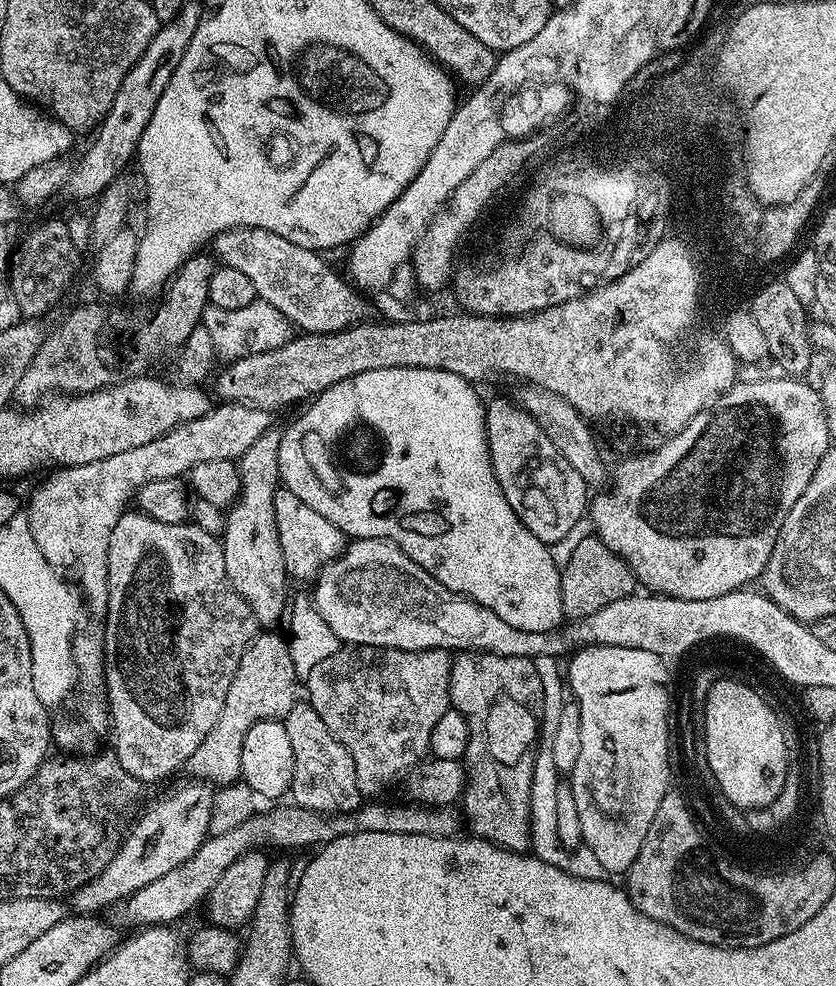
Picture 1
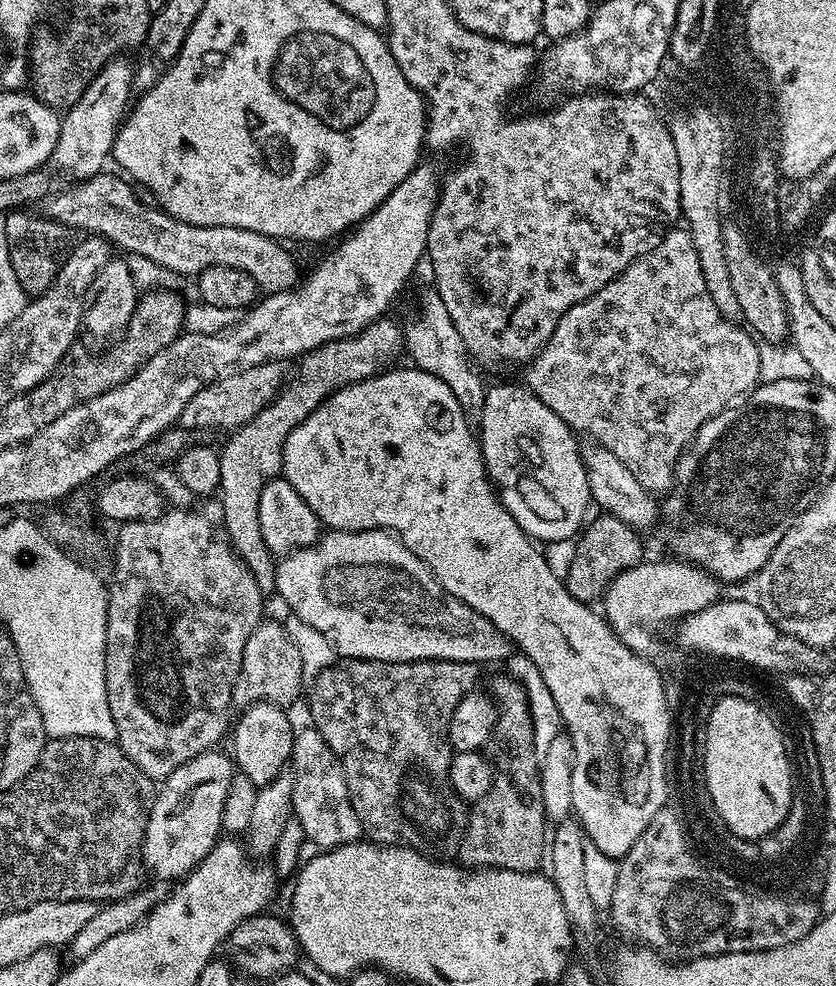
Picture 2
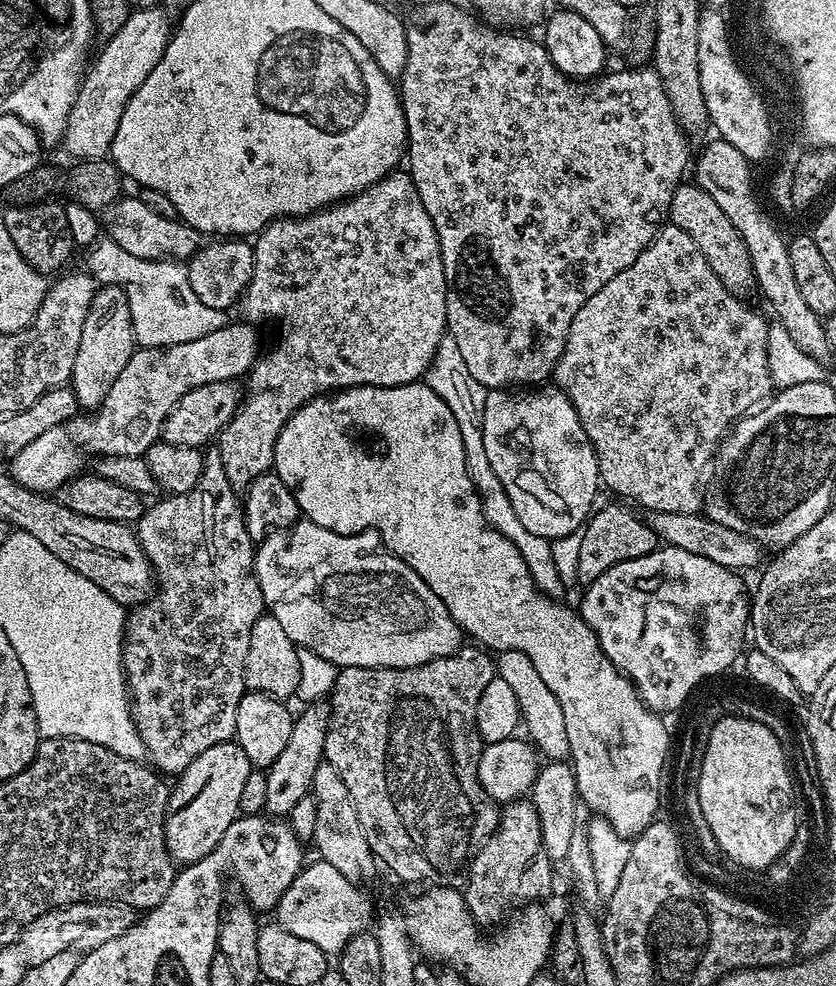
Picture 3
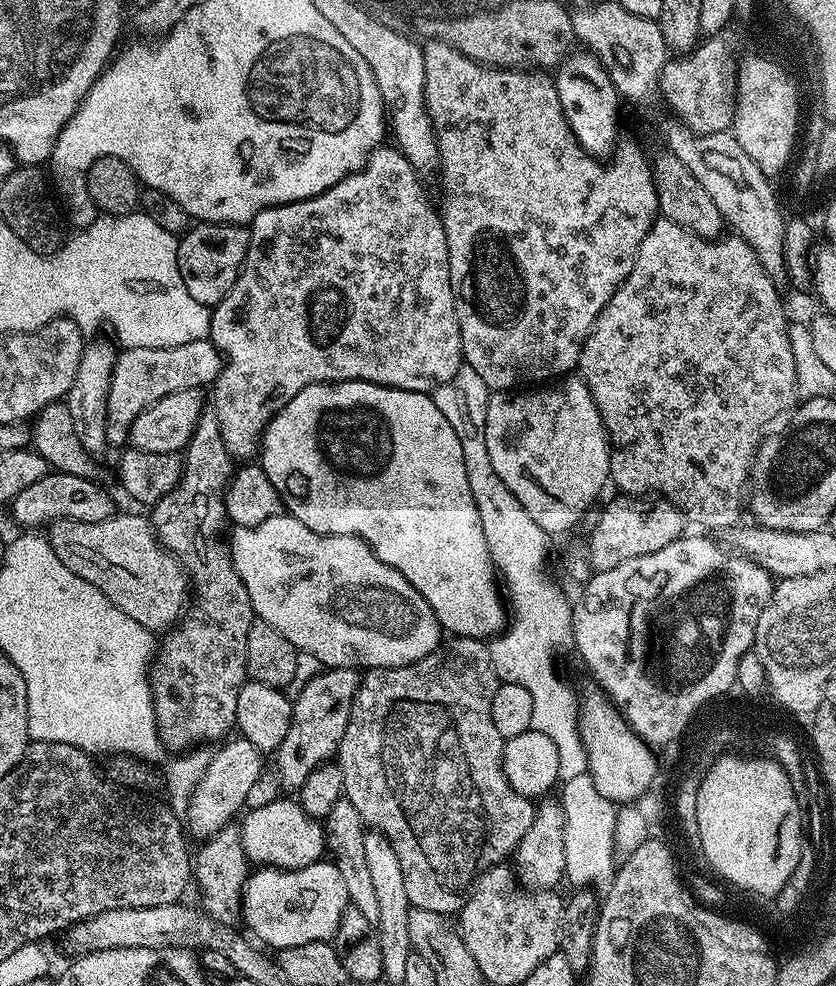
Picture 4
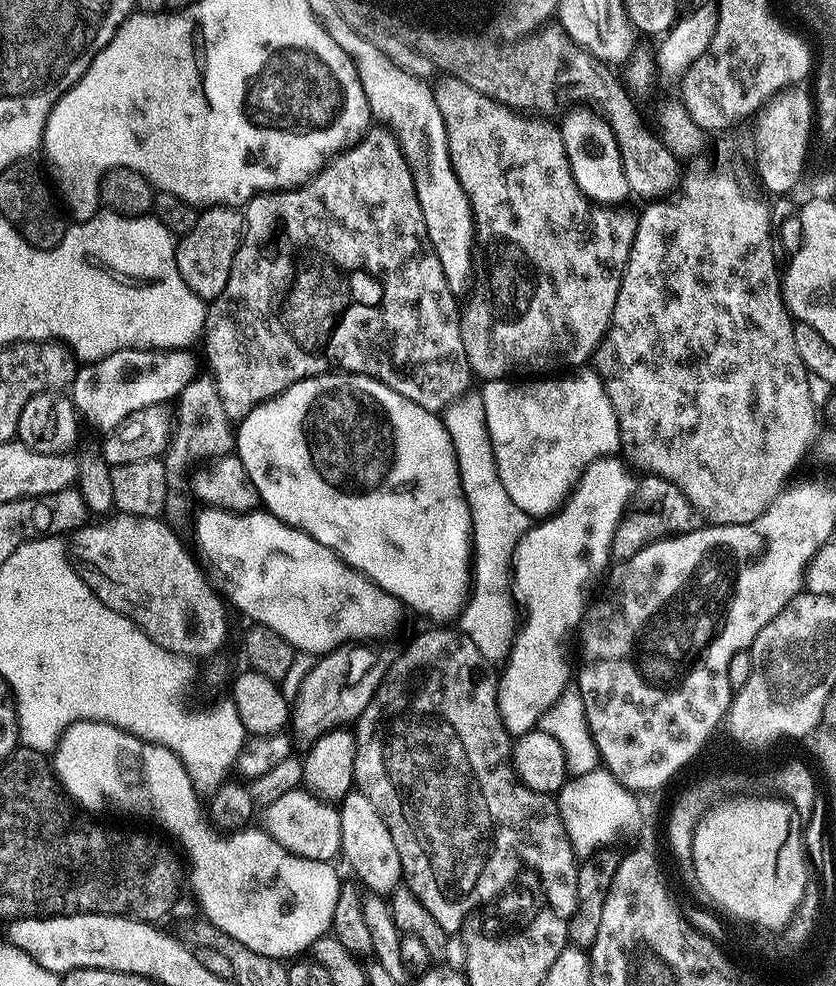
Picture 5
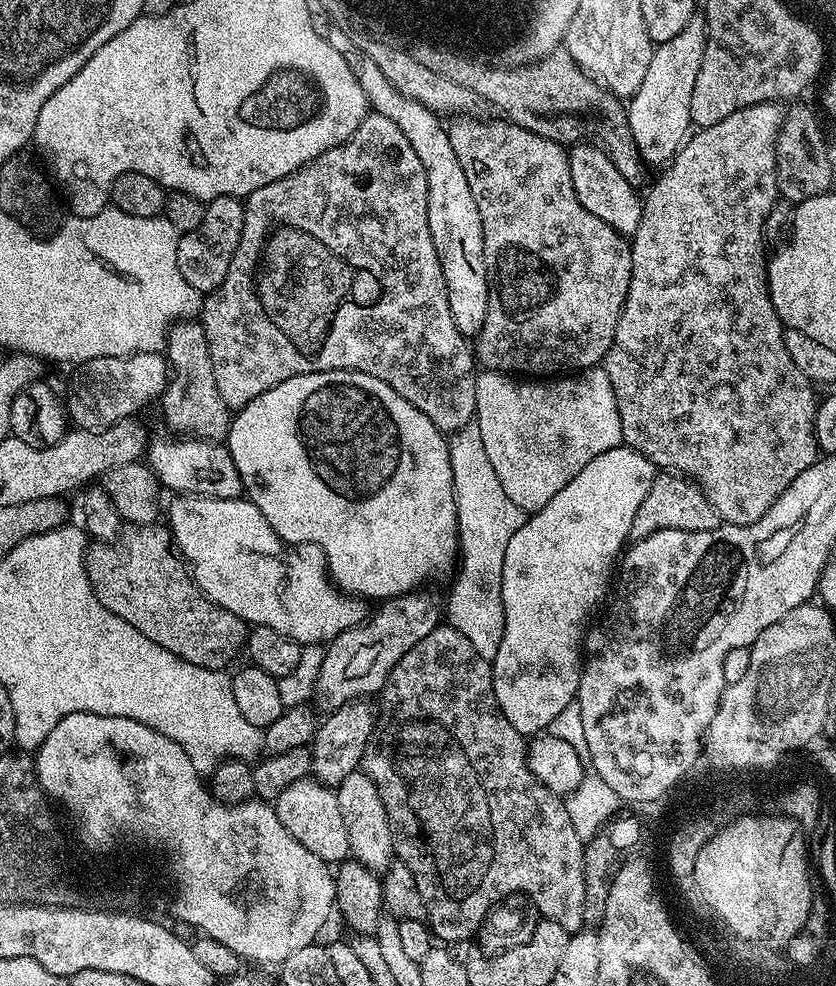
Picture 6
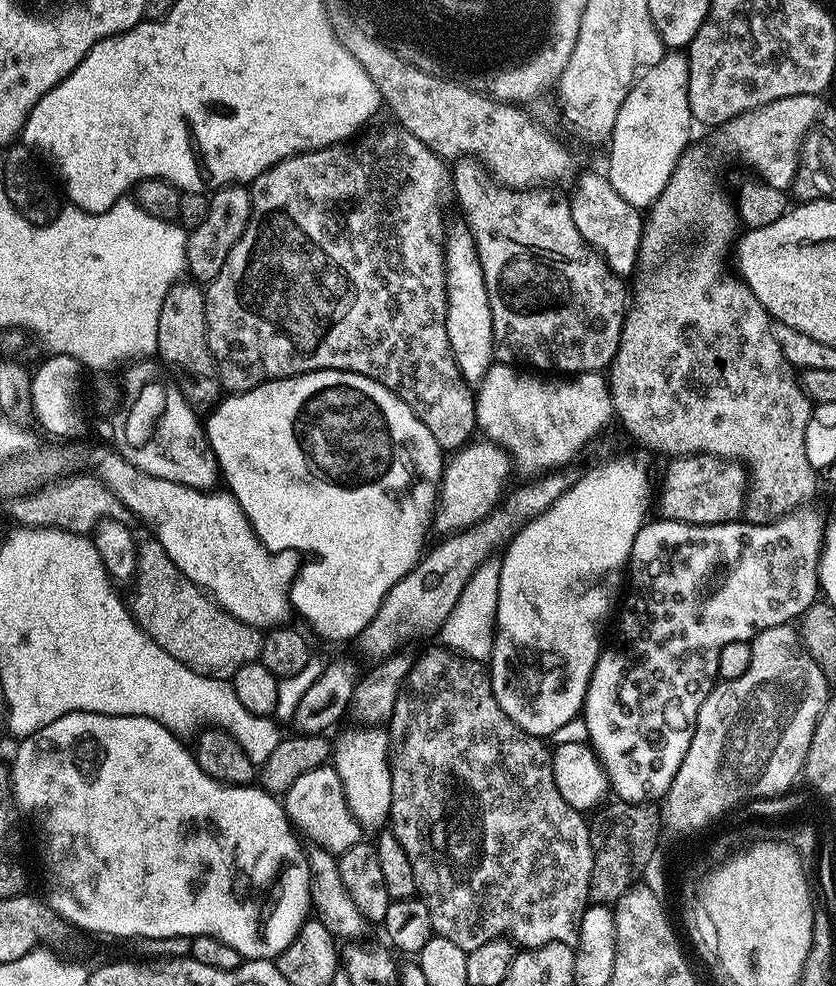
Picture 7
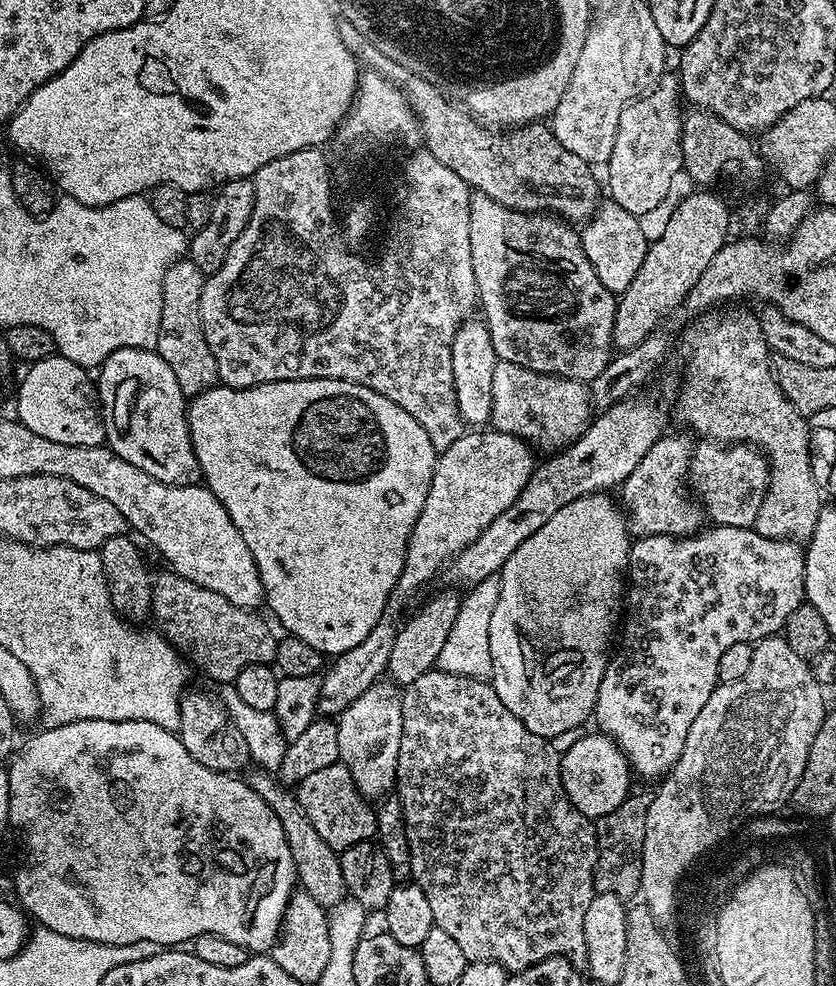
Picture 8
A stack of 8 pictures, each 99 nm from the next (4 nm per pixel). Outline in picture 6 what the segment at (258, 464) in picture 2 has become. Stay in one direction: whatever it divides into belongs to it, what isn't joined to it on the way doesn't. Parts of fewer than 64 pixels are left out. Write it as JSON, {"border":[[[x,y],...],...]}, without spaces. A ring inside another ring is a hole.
{"border":[[[365,116],[349,140],[326,150],[286,178],[278,178],[247,196],[244,205],[244,229],[240,245],[234,254],[234,262],[230,262],[230,270],[222,286],[203,297],[202,323],[206,330],[206,342],[210,346],[210,362],[214,362],[214,382],[218,382],[218,394],[222,394],[222,402],[226,402],[229,410],[246,407],[254,402],[254,398],[258,398],[258,394],[266,394],[266,390],[286,382],[286,378],[311,372],[337,372],[345,368],[348,372],[370,374],[386,382],[386,386],[402,394],[402,398],[406,398],[410,406],[422,410],[422,414],[426,414],[426,418],[430,418],[430,422],[434,422],[434,426],[445,434],[457,432],[459,428],[467,428],[473,423],[476,414],[474,386],[478,364],[474,359],[469,337],[462,335],[458,326],[454,326],[454,314],[450,314],[450,298],[442,266],[434,250],[434,238],[430,238],[426,170],[422,170],[422,162],[418,162],[414,146],[406,142],[406,134],[402,134],[402,130],[385,116]]]}

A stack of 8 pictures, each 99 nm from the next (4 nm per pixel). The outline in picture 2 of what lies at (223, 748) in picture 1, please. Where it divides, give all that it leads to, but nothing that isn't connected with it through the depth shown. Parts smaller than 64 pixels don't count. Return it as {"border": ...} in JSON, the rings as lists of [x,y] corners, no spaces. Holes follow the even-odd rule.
{"border":[[[265,618],[250,634],[246,641],[246,650],[242,650],[242,666],[238,670],[238,678],[232,691],[232,708],[243,710],[251,704],[275,702],[281,706],[289,706],[300,696],[300,687],[306,684],[302,670],[301,655],[297,647],[290,642],[290,636],[279,619]]]}

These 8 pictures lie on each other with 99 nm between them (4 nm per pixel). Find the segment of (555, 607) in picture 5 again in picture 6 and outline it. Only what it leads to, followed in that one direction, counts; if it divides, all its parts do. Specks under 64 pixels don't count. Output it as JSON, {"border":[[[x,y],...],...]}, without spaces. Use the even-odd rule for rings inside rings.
{"border":[[[627,446],[606,450],[606,454],[598,454],[598,458],[586,462],[544,508],[531,513],[518,534],[510,538],[502,570],[504,633],[498,654],[490,663],[498,706],[514,730],[525,734],[543,733],[550,722],[575,701],[580,691],[582,649],[590,624],[588,615],[604,595],[609,595],[614,569],[629,543],[634,514],[638,514],[638,506],[642,506],[642,498],[646,498],[656,475],[656,465],[641,452]]]}

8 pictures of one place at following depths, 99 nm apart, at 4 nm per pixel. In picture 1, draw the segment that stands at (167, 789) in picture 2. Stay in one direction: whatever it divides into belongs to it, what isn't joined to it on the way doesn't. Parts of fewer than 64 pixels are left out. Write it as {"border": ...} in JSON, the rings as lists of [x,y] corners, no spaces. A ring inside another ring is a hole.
{"border":[[[187,778],[181,784],[173,786],[169,792],[164,792],[152,804],[152,809],[141,818],[137,819],[131,825],[130,831],[125,835],[124,840],[120,843],[120,848],[114,858],[110,860],[110,866],[98,874],[90,882],[86,882],[77,892],[71,893],[70,901],[77,913],[80,914],[100,914],[100,911],[111,909],[113,906],[125,901],[128,896],[133,895],[142,887],[150,885],[150,882],[157,881],[162,875],[167,874],[170,870],[177,869],[194,854],[205,839],[210,835],[212,827],[212,797],[214,795],[213,785],[195,778]]]}

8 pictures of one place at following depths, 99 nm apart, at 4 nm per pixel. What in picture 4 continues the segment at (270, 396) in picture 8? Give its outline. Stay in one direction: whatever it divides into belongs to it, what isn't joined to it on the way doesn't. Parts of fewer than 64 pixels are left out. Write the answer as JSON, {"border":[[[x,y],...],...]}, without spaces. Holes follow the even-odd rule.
{"border":[[[339,380],[337,384],[307,384],[301,392],[294,394],[294,398],[290,398],[290,402],[286,402],[284,409],[264,427],[264,434],[260,437],[258,463],[261,470],[266,474],[266,478],[270,478],[270,482],[274,482],[274,490],[278,490],[281,505],[286,509],[287,515],[298,518],[298,522],[302,522],[302,526],[310,526],[310,530],[314,530],[318,534],[326,534],[327,536],[356,536],[359,540],[364,540],[379,560],[386,562],[386,566],[392,566],[394,570],[398,570],[398,574],[402,574],[402,578],[406,578],[406,582],[410,582],[410,586],[414,586],[414,590],[418,590],[418,594],[422,594],[422,598],[426,598],[426,602],[430,604],[430,610],[434,610],[440,627],[445,633],[452,636],[491,638],[505,627],[506,600],[502,595],[501,585],[498,583],[498,573],[492,564],[490,550],[486,546],[486,534],[482,534],[482,518],[478,518],[478,506],[474,506],[474,494],[470,494],[470,482],[466,482],[466,462],[462,462],[462,445],[458,443],[458,434],[454,434],[454,426],[450,426],[450,422],[446,422],[446,418],[442,415],[442,410],[438,410],[438,406],[434,406],[429,393],[411,392],[401,388],[387,388],[381,384],[371,384],[361,380]]]}

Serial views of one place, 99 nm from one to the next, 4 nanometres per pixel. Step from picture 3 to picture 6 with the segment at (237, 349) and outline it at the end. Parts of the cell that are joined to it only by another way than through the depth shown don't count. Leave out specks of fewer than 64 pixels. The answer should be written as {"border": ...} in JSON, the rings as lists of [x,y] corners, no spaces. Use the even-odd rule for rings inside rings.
{"border":[[[135,352],[132,356],[107,356],[85,360],[75,369],[72,393],[66,398],[66,412],[80,430],[110,428],[135,417],[139,408],[163,396],[168,387],[168,361],[158,352]]]}

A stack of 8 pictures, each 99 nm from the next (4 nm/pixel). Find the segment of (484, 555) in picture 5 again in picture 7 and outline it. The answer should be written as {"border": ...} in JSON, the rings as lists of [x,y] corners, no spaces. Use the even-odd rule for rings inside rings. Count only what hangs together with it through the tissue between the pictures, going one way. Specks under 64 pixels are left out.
{"border":[[[493,554],[478,564],[468,581],[462,586],[462,592],[458,594],[458,602],[454,602],[454,610],[450,610],[450,618],[438,633],[439,639],[453,651],[463,656],[469,656],[471,660],[481,662],[491,661],[494,642],[496,641],[496,615],[498,614],[498,586],[500,585],[499,555]]]}

